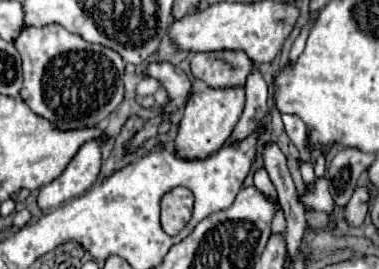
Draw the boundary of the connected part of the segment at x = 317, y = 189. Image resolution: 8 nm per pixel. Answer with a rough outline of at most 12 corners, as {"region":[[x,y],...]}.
{"region":[[316,178],[314,188],[298,194],[306,210],[332,212],[328,180]]}

